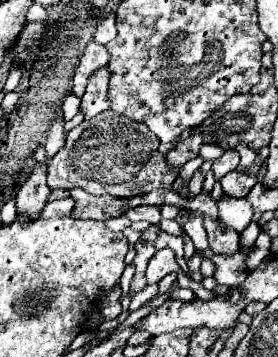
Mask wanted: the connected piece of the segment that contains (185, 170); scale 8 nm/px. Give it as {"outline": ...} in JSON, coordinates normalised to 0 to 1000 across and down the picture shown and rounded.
{"outline":[[[719,434],[709,437],[709,443],[687,445],[669,454],[647,476],[644,496],[622,515],[626,532],[637,532],[655,518],[673,515],[698,490],[701,479],[712,476],[716,468],[723,468],[727,457],[730,445]]]}

